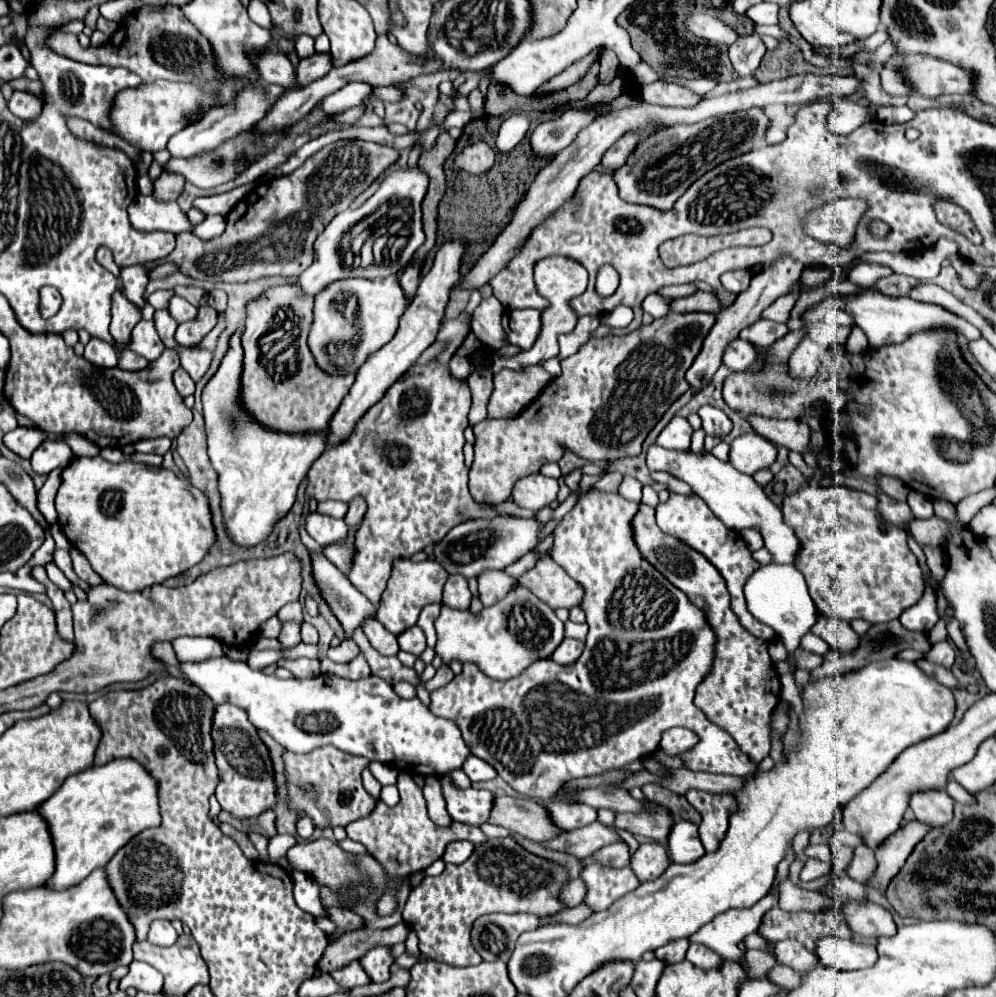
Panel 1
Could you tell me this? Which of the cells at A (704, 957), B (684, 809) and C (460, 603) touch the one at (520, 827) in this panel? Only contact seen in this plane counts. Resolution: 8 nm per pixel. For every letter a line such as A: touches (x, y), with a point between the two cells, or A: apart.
A: apart
B: apart
C: apart

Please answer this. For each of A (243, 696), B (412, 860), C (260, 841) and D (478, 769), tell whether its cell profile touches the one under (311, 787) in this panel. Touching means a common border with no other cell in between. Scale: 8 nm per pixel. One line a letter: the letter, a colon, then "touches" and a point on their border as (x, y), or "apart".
A: touches (330, 745)
B: touches (364, 817)
C: apart
D: apart

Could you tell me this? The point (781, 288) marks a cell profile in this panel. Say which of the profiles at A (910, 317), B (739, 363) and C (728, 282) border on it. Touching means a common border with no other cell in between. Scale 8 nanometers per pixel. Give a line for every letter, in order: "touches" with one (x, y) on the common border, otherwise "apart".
A: apart
B: touches (726, 348)
C: touches (748, 286)

